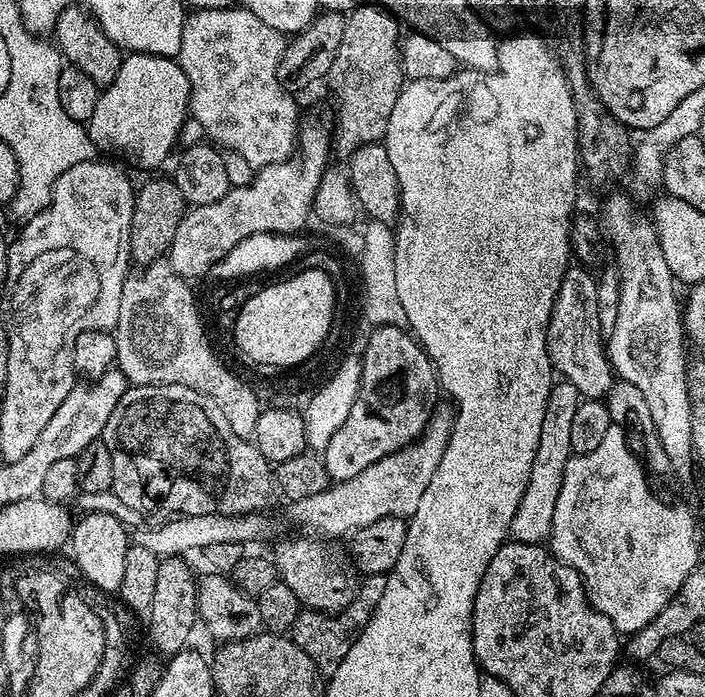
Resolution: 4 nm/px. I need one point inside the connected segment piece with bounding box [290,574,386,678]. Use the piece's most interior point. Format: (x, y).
(327, 638)

